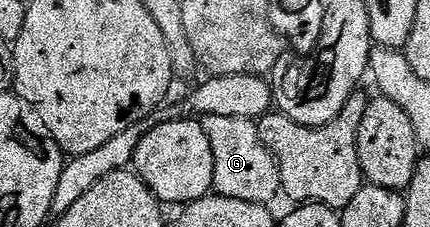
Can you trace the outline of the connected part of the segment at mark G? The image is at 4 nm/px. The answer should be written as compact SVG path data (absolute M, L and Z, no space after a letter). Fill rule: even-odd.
M203 115L202 125L206 140L210 140L210 152L214 152L214 180L212 189L223 198L246 200L246 204L268 206L281 193L280 173L276 157L262 144L253 119L242 120L238 116Z

